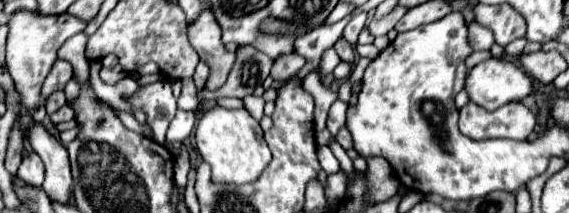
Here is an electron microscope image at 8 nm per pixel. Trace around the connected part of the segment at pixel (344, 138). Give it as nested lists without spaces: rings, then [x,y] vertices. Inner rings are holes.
[[[343,127],[343,129],[337,133],[337,141],[341,143],[341,147],[343,147],[349,155],[353,155],[353,157],[355,157],[355,151],[353,151],[353,141],[351,141],[351,133],[349,133],[349,129],[347,129],[347,127]]]

